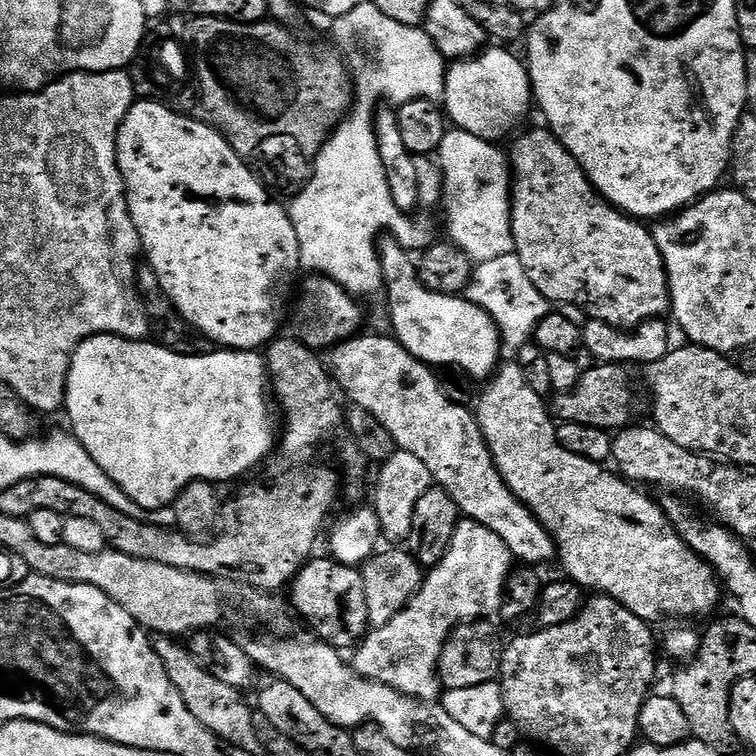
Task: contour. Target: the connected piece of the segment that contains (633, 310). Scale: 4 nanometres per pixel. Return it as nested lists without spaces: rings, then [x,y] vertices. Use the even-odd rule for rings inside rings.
[[[541,126],[541,128],[534,129],[533,132],[526,133],[525,136],[518,137],[512,152],[510,148],[510,171],[512,173],[512,233],[516,243],[515,253],[522,260],[522,267],[526,270],[527,277],[549,302],[556,306],[564,303],[578,306],[588,318],[601,320],[610,326],[625,330],[637,328],[638,325],[647,320],[663,317],[669,311],[668,272],[664,268],[662,254],[654,242],[651,231],[641,221],[633,220],[631,216],[620,212],[597,192],[595,186],[588,181],[588,176],[581,168],[580,163],[568,153],[566,148],[562,146],[562,142],[551,130]]]

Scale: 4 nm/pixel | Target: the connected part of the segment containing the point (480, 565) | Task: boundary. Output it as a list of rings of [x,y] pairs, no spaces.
[[[461,519],[446,554],[433,568],[427,569],[419,590],[408,604],[386,626],[372,628],[355,645],[350,656],[352,670],[410,698],[435,701],[442,692],[438,671],[442,646],[458,625],[499,613],[504,602],[504,586],[513,568],[512,551],[494,530],[486,530],[486,526],[470,519]]]

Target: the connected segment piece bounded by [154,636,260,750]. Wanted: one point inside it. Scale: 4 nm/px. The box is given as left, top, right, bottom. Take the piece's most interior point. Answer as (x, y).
(222, 709)

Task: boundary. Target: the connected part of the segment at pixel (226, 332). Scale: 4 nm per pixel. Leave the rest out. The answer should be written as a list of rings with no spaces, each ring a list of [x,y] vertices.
[[[137,99],[118,130],[116,143],[116,161],[124,179],[124,191],[128,194],[128,209],[140,235],[140,246],[146,257],[147,267],[152,268],[154,274],[158,274],[158,282],[166,298],[170,298],[170,302],[175,306],[177,316],[185,320],[191,328],[196,329],[213,345],[224,350],[263,349],[269,342],[277,339],[281,331],[279,330],[280,323],[283,320],[285,323],[286,313],[289,311],[290,301],[294,296],[294,285],[297,283],[296,271],[301,271],[302,268],[298,234],[294,234],[289,209],[285,205],[283,208],[278,201],[272,200],[276,199],[273,193],[261,184],[260,177],[245,164],[244,160],[238,158],[238,154],[228,145],[222,134],[218,134],[210,126],[194,118],[185,116],[175,107],[167,108],[166,105],[158,103],[155,99]]]

